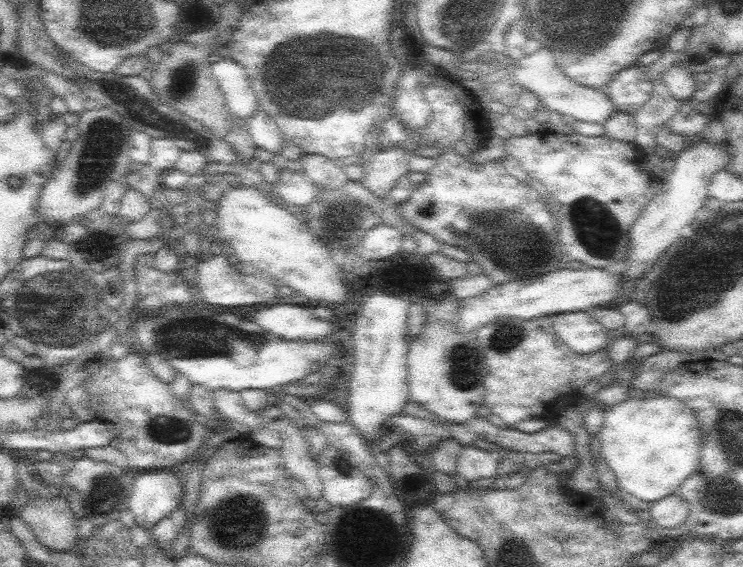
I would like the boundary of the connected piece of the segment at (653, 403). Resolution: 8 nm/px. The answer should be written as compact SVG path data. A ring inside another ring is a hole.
M628 398L605 412L602 428L596 438L601 442L601 454L615 472L618 488L646 502L660 501L674 494L682 483L696 472L700 462L702 431L696 413L676 398Z

